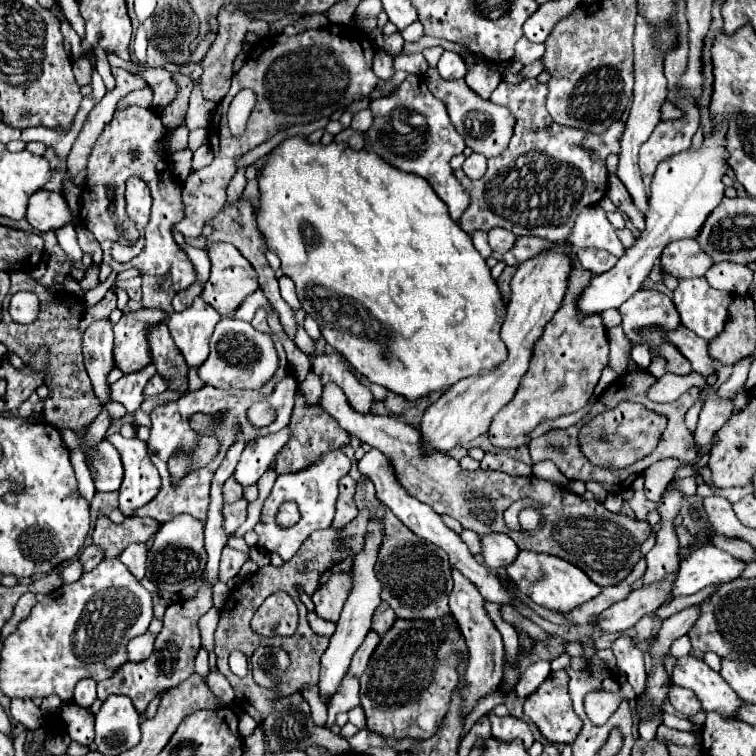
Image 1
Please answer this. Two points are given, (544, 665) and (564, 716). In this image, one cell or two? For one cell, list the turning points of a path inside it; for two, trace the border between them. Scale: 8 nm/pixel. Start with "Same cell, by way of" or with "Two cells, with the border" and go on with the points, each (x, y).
Two cells, with the border (525, 699), (539, 689), (540, 684), (548, 678), (551, 671)

